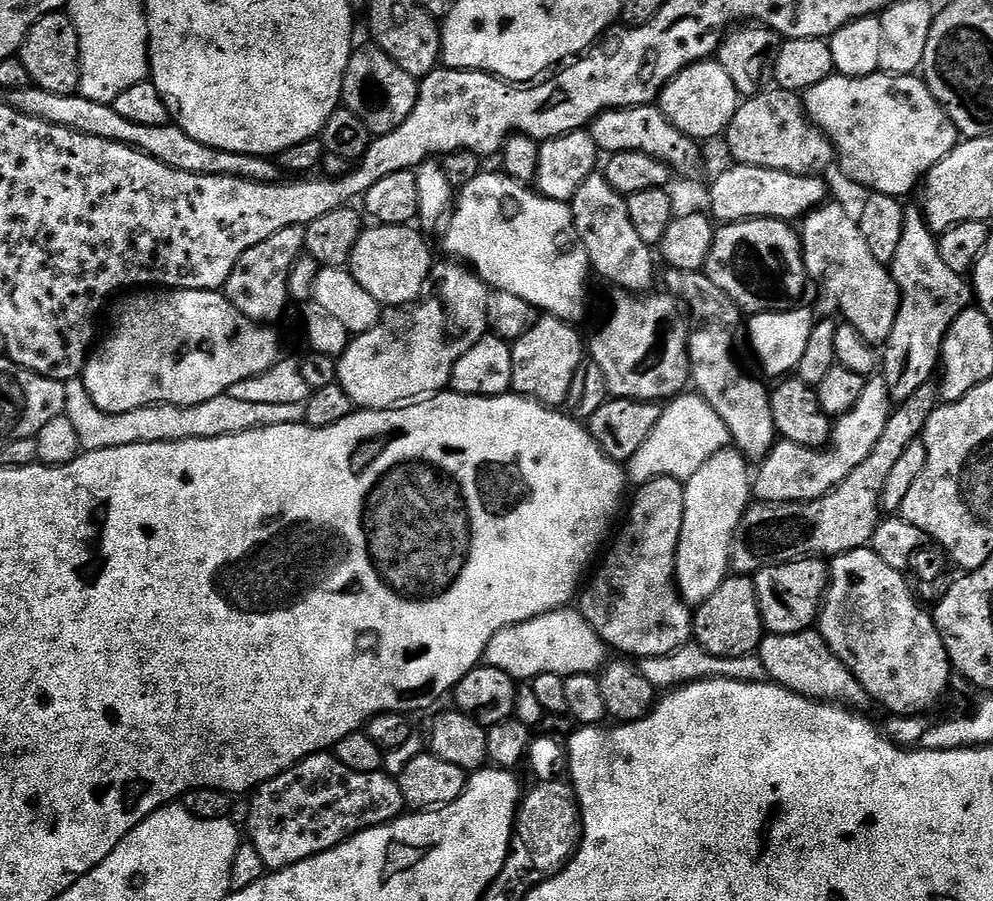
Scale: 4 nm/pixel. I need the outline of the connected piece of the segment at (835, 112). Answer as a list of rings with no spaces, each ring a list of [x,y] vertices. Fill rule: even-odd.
[[[875,72],[873,76],[842,76],[833,74],[818,82],[818,86],[810,86],[803,93],[804,113],[819,128],[822,135],[832,143],[835,163],[840,164],[844,176],[869,188],[869,193],[881,192],[887,196],[904,198],[907,192],[917,191],[918,185],[927,176],[928,171],[954,146],[962,137],[954,126],[954,122],[942,110],[938,98],[930,94],[928,85],[919,75],[892,76],[888,72]]]

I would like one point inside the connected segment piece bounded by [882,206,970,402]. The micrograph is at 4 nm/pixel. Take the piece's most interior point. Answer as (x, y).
(931, 295)

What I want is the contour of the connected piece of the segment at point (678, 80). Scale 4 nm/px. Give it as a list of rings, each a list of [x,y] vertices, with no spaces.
[[[715,59],[704,60],[700,64],[692,64],[682,70],[660,92],[658,107],[660,113],[682,134],[697,142],[712,140],[715,136],[723,137],[728,131],[736,109],[740,107],[742,97],[737,92],[734,82],[730,82],[730,74],[722,70]]]

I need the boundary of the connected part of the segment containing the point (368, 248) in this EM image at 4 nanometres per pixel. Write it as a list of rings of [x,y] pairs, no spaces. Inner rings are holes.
[[[381,224],[371,227],[365,227],[361,231],[347,262],[352,276],[358,286],[365,288],[372,297],[378,298],[381,306],[395,310],[415,305],[425,295],[424,287],[429,287],[434,267],[432,252],[424,241],[425,233],[419,227],[407,224]]]

